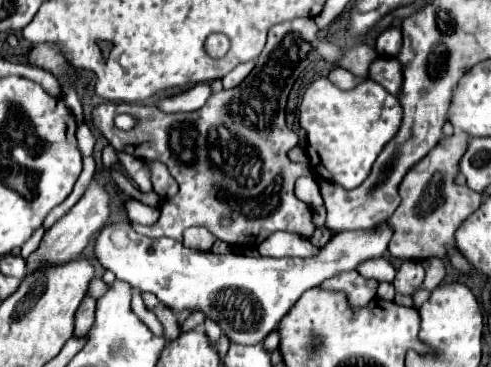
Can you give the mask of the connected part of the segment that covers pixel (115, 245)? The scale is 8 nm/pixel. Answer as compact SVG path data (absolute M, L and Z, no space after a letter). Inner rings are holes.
M123 221L105 225L99 231L93 255L101 267L115 273L117 279L127 281L137 291L157 295L169 309L177 313L201 311L221 327L231 343L257 345L277 327L305 289L321 285L341 271L351 271L365 259L381 257L387 251L391 233L393 229L387 221L387 225L367 229L367 233L337 233L319 255L311 259L269 259L243 253L215 255L211 251L189 249L167 237L143 237L133 231L129 221Z

